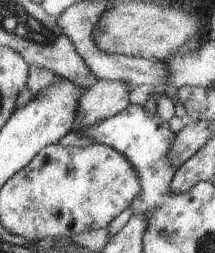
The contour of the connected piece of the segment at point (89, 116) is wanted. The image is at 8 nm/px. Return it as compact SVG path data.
M96 80L80 97L75 132L81 134L82 129L122 113L130 105L128 94L131 89L120 81Z

